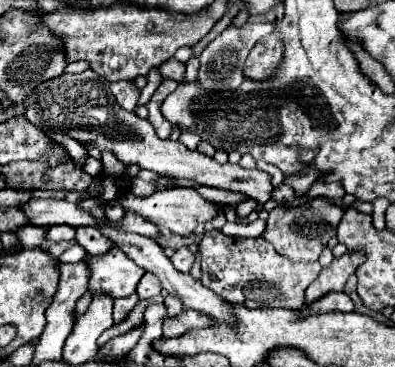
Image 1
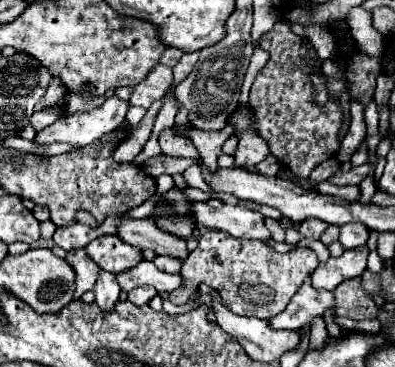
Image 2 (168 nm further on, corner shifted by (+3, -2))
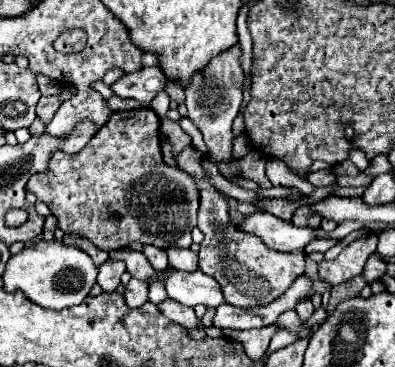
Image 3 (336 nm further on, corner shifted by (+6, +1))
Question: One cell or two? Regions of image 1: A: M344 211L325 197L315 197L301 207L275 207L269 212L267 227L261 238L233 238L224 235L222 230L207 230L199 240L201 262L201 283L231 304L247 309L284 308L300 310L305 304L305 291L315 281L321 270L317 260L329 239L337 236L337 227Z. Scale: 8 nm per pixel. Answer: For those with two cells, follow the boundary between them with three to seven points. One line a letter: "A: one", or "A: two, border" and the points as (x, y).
A: two, border (261, 238), (264, 238), (277, 252), (294, 260), (316, 261)

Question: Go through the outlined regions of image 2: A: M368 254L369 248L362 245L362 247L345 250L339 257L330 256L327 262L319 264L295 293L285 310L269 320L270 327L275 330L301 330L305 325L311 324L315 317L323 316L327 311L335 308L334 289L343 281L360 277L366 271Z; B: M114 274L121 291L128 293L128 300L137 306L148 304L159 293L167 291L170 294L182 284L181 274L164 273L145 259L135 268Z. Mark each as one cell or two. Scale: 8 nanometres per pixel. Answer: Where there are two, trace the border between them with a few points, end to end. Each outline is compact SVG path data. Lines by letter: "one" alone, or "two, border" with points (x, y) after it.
A: two, border (310, 276), (310, 285), (313, 288), (331, 290), (333, 292)
B: two, border (128, 293), (133, 288), (142, 284), (149, 284), (158, 293)

